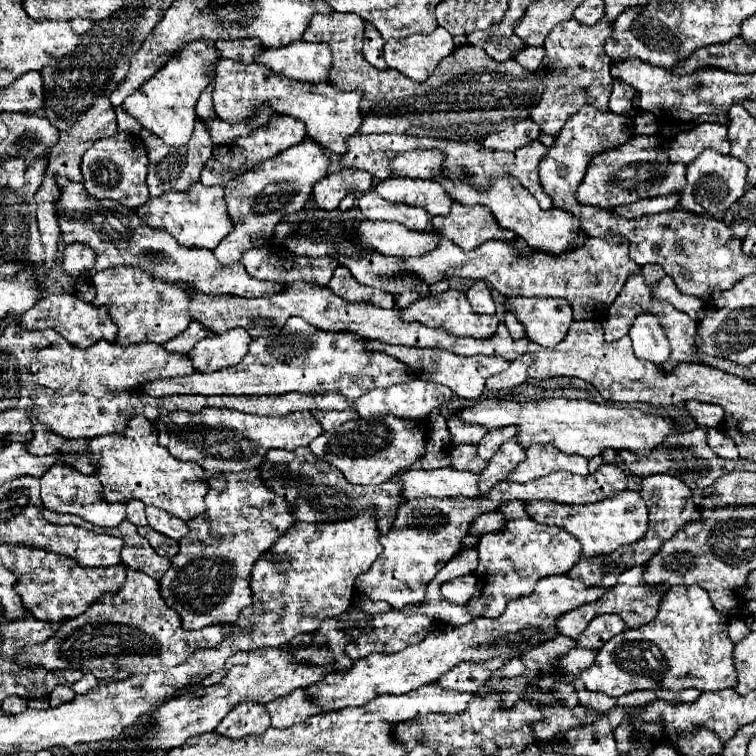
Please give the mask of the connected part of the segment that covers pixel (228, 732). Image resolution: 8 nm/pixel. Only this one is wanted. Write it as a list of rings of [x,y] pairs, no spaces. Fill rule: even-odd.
[[[241,701],[229,711],[229,715],[219,723],[215,731],[219,731],[225,737],[239,739],[251,733],[261,733],[267,725],[269,725],[269,713],[263,703]]]

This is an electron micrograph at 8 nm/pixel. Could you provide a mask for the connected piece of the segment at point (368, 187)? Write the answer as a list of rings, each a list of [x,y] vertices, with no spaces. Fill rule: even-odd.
[[[341,169],[335,173],[329,173],[329,177],[317,181],[313,185],[313,199],[315,203],[325,209],[333,211],[339,207],[339,201],[349,195],[363,195],[367,191],[373,191],[373,175],[359,169]]]

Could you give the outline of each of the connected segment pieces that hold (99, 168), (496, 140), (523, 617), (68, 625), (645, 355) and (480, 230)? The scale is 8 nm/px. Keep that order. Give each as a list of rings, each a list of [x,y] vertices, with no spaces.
[[[115,133],[111,137],[95,141],[91,149],[83,155],[81,161],[81,173],[85,177],[83,185],[87,193],[95,199],[111,199],[117,201],[129,209],[137,209],[149,199],[145,175],[147,175],[147,151],[143,149],[143,141],[139,141],[137,135],[131,133]]]
[[[523,119],[511,127],[507,127],[505,131],[487,135],[483,139],[483,147],[489,151],[515,151],[515,149],[527,145],[529,141],[537,139],[539,133],[541,133],[539,127],[531,119]]]
[[[607,569],[611,575],[603,579],[603,583],[589,587],[581,581],[573,581],[565,575],[551,575],[537,581],[537,587],[531,595],[519,597],[507,603],[507,609],[497,619],[473,619],[461,627],[441,627],[429,633],[421,643],[409,645],[403,653],[387,655],[387,653],[371,653],[363,659],[357,659],[351,669],[347,671],[333,671],[319,681],[319,685],[311,685],[309,695],[315,703],[319,703],[325,711],[335,711],[343,707],[361,707],[367,701],[375,699],[377,695],[403,695],[409,691],[419,689],[421,685],[437,681],[445,671],[451,667],[469,661],[469,663],[483,663],[489,659],[499,657],[501,653],[511,653],[511,657],[521,657],[523,653],[543,645],[557,637],[557,619],[571,609],[577,609],[583,603],[597,601],[605,589],[615,585],[619,573],[623,569]]]
[[[127,567],[127,579],[117,593],[103,593],[87,613],[65,621],[47,643],[31,645],[15,657],[19,665],[43,665],[45,669],[81,669],[89,671],[97,679],[113,679],[117,673],[151,673],[175,667],[191,657],[195,649],[215,647],[223,637],[231,633],[229,627],[211,625],[199,631],[185,631],[179,615],[165,605],[159,583]]]
[[[653,313],[639,315],[629,329],[629,337],[633,339],[633,351],[639,359],[655,365],[661,365],[669,359],[669,341]]]
[[[453,203],[447,217],[433,217],[433,229],[465,251],[485,241],[511,241],[515,237],[511,231],[501,229],[487,209],[467,209],[459,203]]]

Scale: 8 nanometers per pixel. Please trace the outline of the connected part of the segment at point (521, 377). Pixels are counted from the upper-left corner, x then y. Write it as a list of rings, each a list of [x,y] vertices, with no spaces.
[[[527,355],[511,361],[509,369],[505,369],[505,371],[499,373],[499,375],[489,377],[487,383],[485,383],[485,387],[487,387],[487,389],[493,389],[493,391],[499,391],[499,389],[513,389],[513,387],[521,385],[521,383],[525,381],[525,377],[527,377],[527,365],[529,365],[531,361],[533,361],[533,359],[527,357]]]

